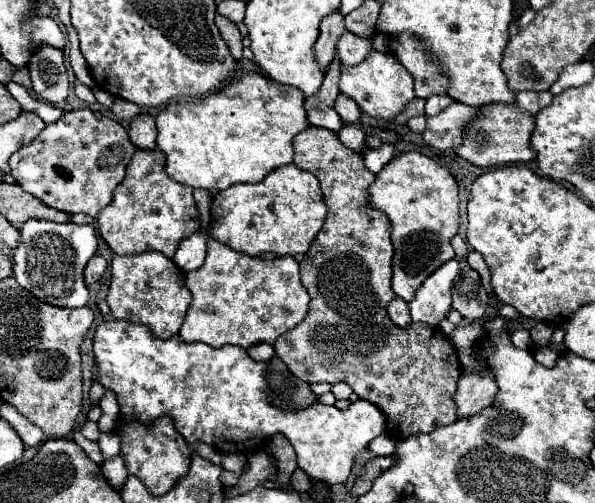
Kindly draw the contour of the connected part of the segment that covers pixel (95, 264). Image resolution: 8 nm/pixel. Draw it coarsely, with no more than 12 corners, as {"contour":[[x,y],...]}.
{"contour":[[94,256],[84,268],[84,282],[90,286],[108,268],[102,256]]}

